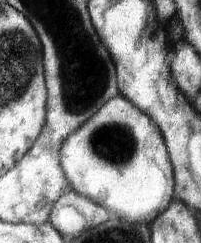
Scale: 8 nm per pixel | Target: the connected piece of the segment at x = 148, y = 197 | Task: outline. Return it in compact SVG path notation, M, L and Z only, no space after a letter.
M121 94L95 113L91 120L72 131L60 147L60 167L67 177L68 187L80 195L102 205L111 216L127 223L152 225L167 212L174 199L174 179L171 159L159 127L142 110L127 101Z

